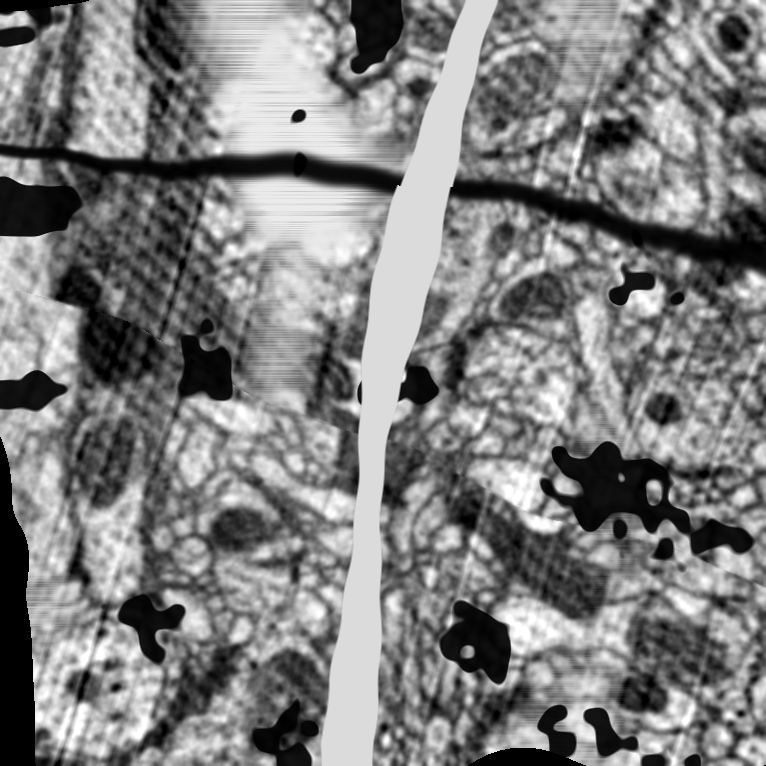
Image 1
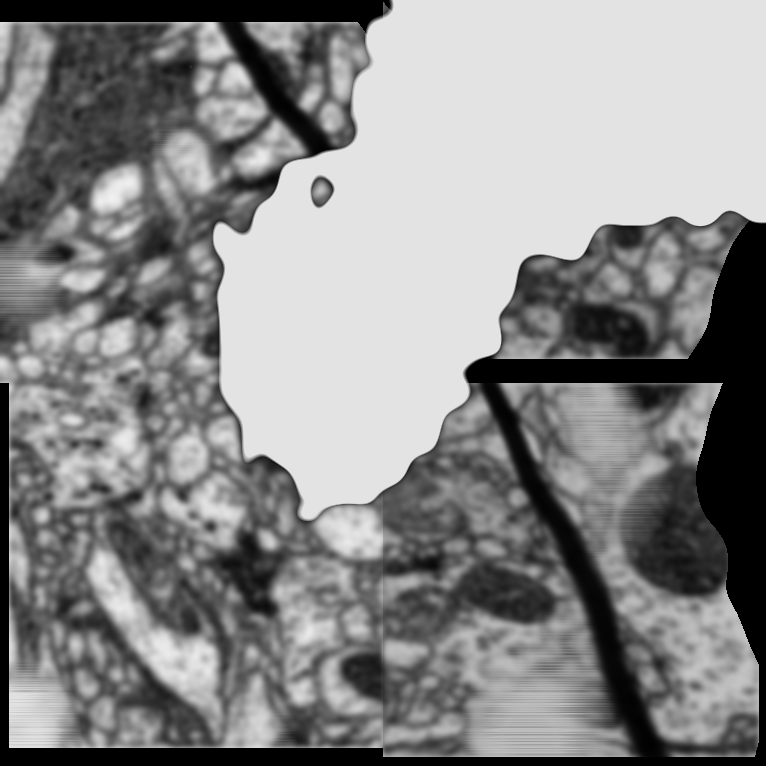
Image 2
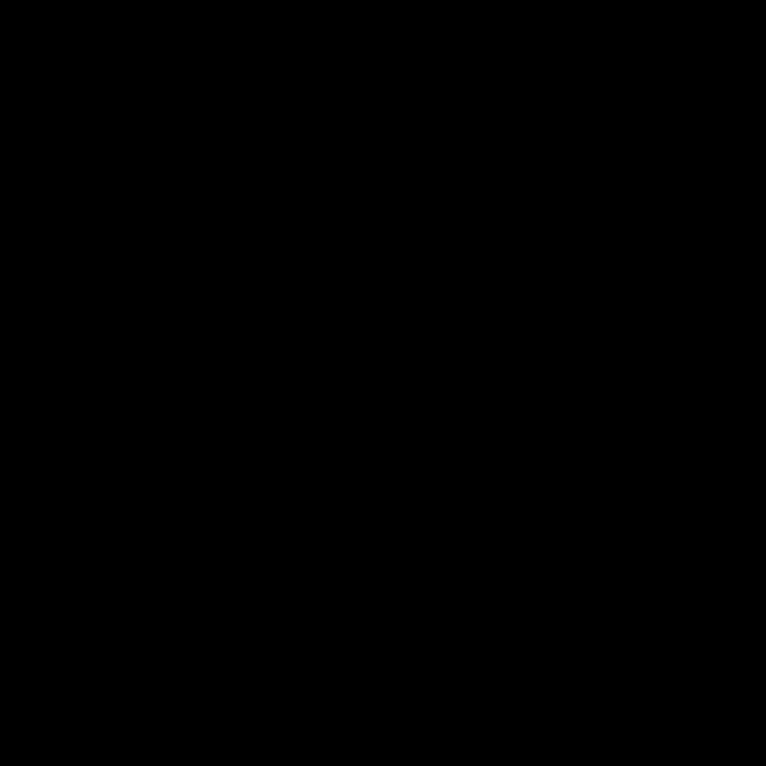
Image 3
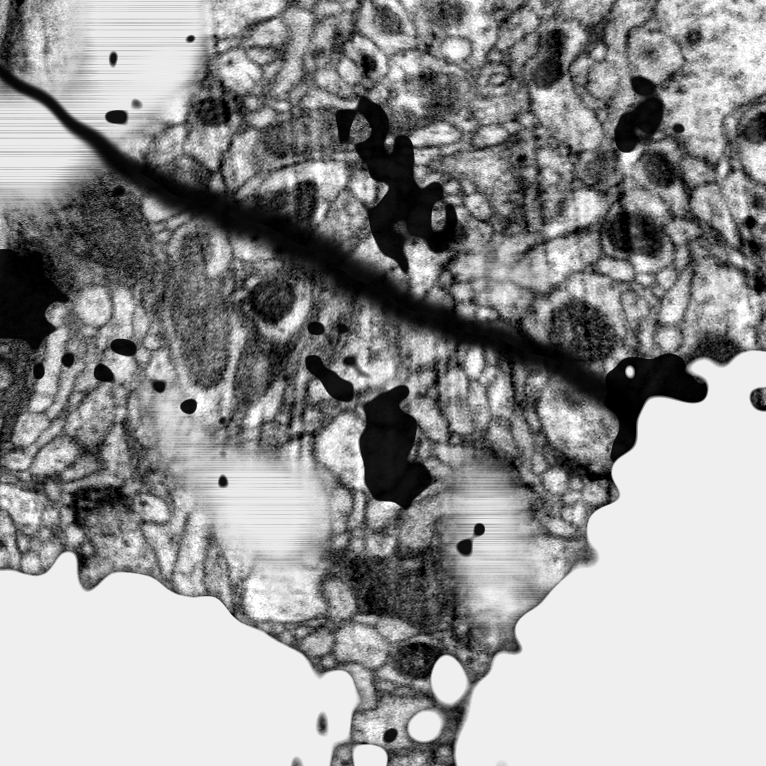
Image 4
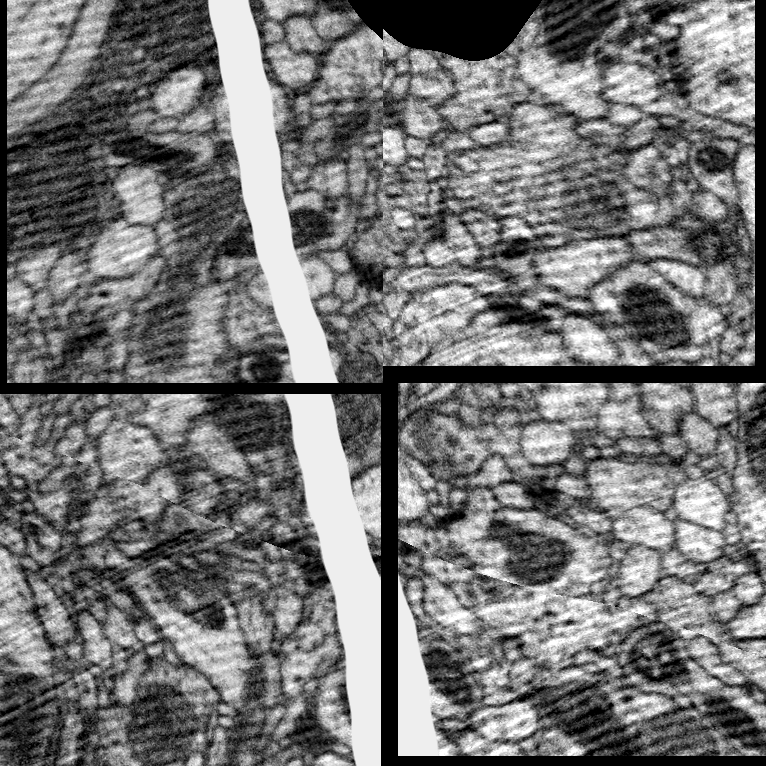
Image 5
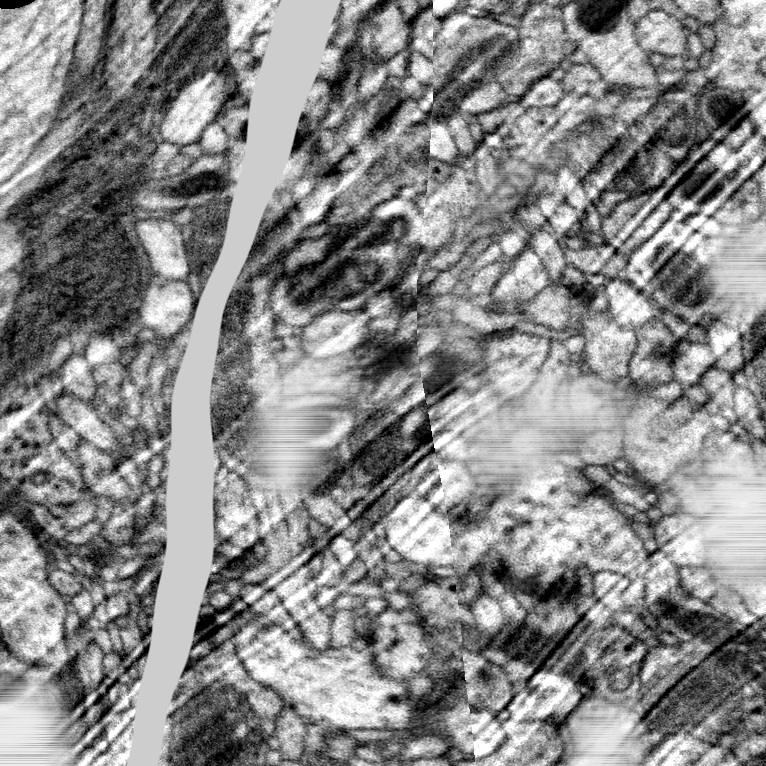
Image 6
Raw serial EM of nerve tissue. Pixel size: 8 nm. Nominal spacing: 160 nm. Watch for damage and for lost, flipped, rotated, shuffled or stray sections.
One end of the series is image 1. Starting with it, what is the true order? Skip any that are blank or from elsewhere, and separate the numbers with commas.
1, 4, 6, 5, 2

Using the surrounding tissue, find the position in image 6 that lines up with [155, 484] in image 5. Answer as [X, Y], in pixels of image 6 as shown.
[253, 525]

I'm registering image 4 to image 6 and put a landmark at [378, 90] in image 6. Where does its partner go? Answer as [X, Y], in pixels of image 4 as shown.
[307, 52]

